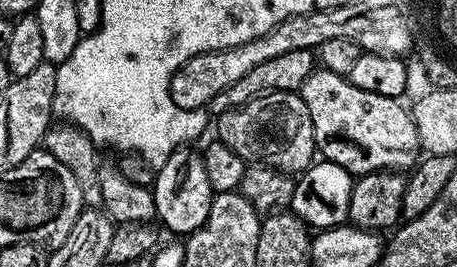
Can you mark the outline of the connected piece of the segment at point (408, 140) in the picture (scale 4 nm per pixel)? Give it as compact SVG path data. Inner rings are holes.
M322 69L312 71L297 93L305 101L305 109L309 109L315 130L315 146L326 162L341 165L341 169L345 169L352 177L368 175L371 171L399 171L403 167L411 169L416 166L421 155L417 125L411 118L410 110L406 106L403 108L399 99L365 93L365 89L357 89L357 85L344 76Z

